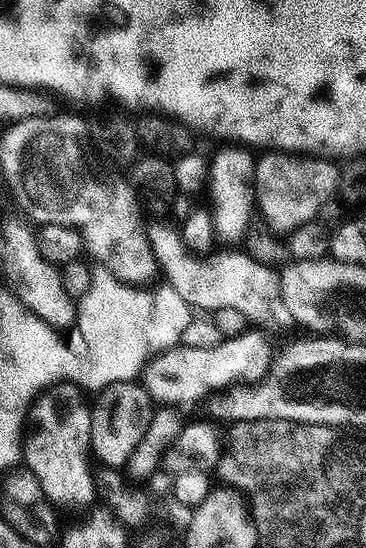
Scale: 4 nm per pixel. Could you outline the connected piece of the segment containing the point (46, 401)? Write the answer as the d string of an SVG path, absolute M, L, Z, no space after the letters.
M55 383L45 386L28 408L26 434L22 439L22 463L34 473L34 477L38 477L49 504L61 508L87 508L88 500L94 497L94 471L88 468L92 426L90 407L84 404L84 395L74 384Z

